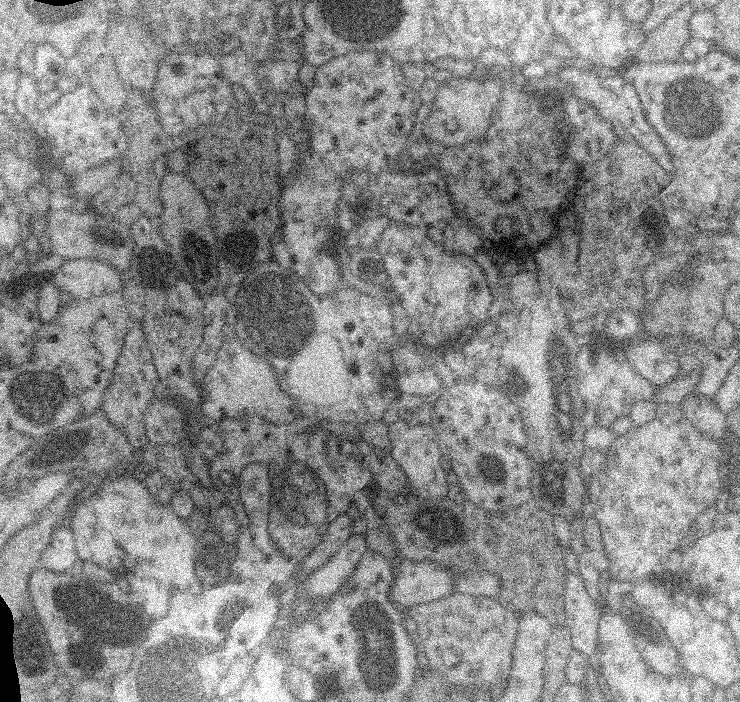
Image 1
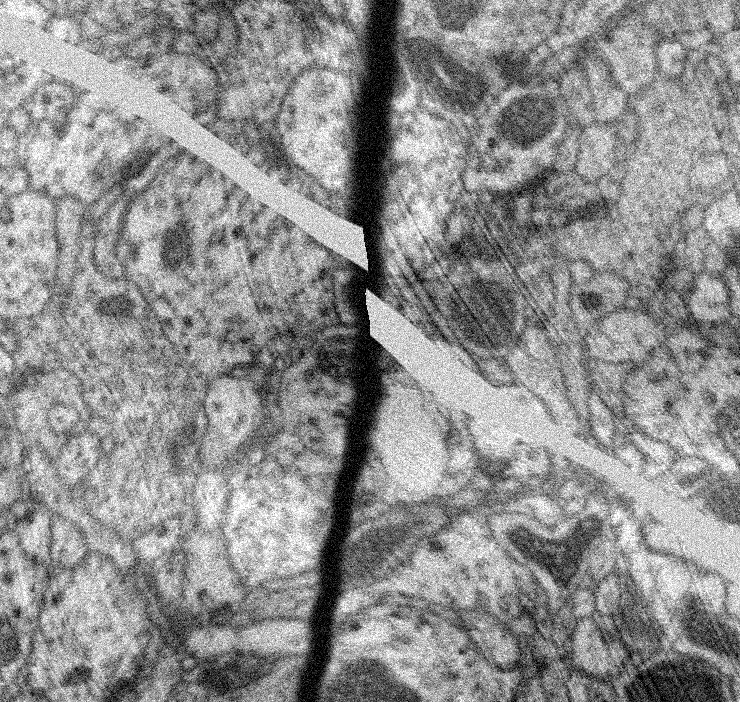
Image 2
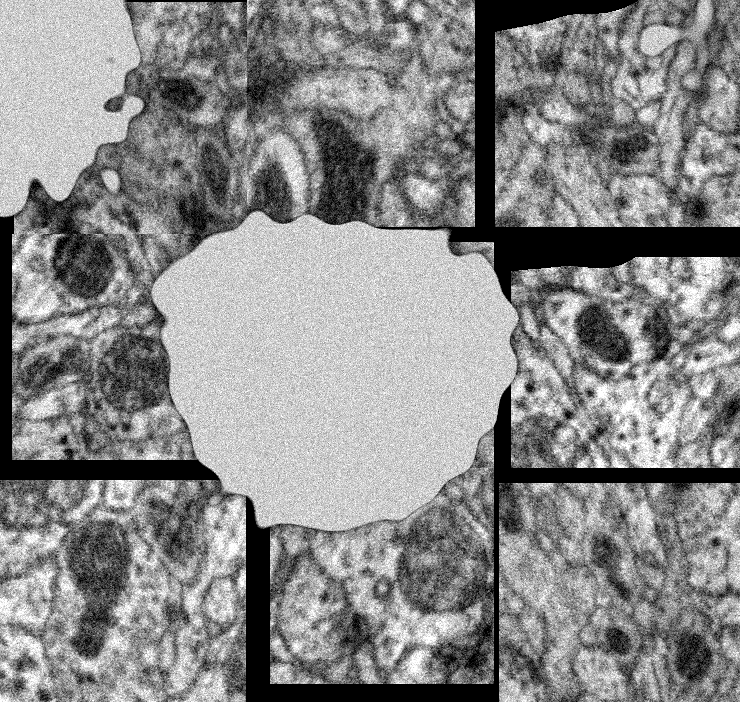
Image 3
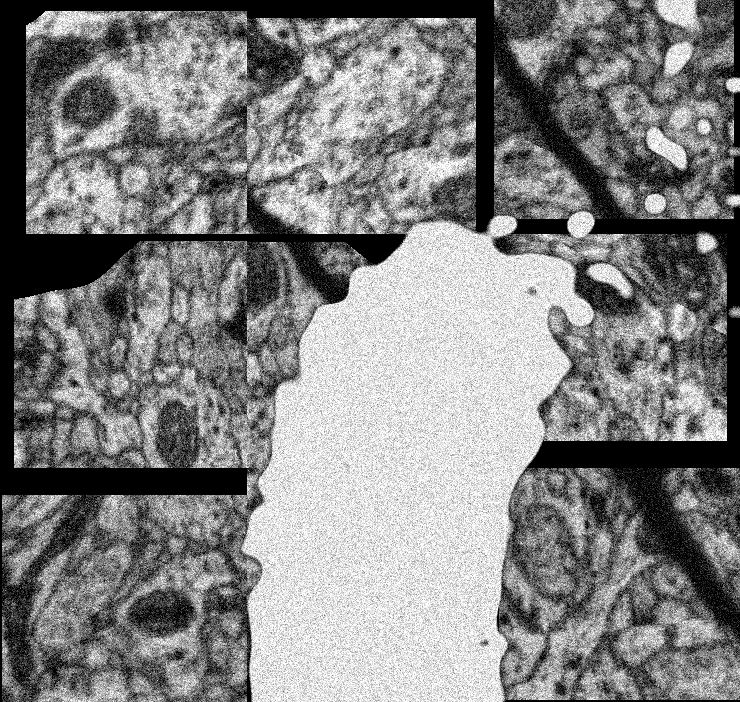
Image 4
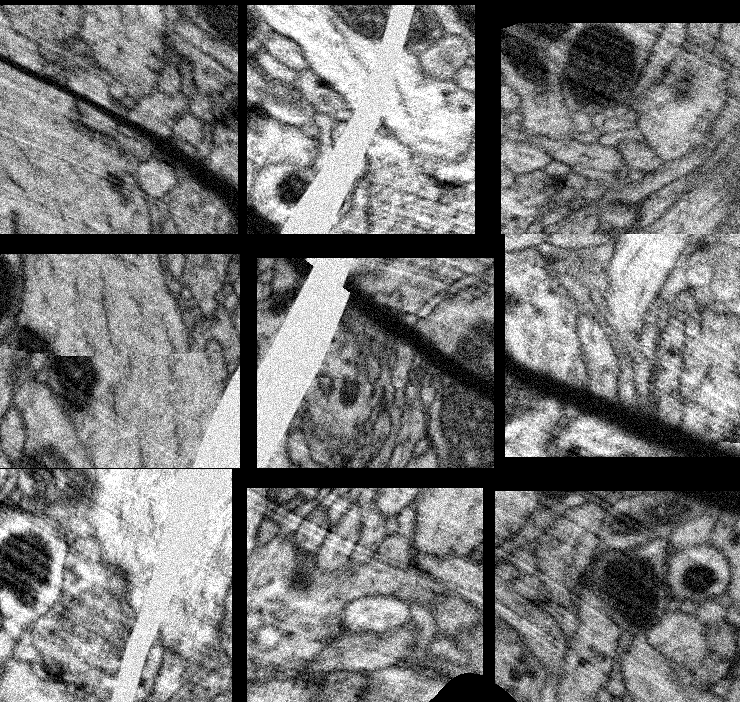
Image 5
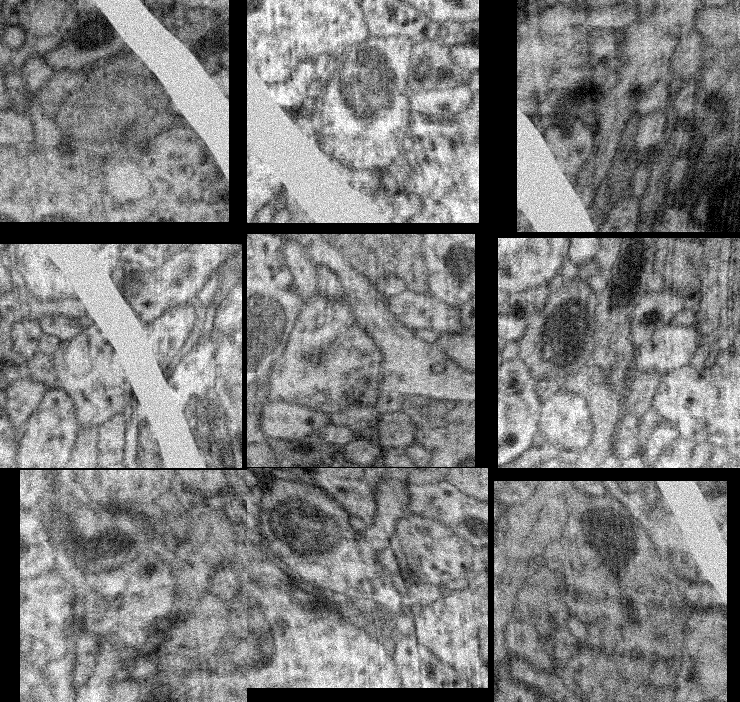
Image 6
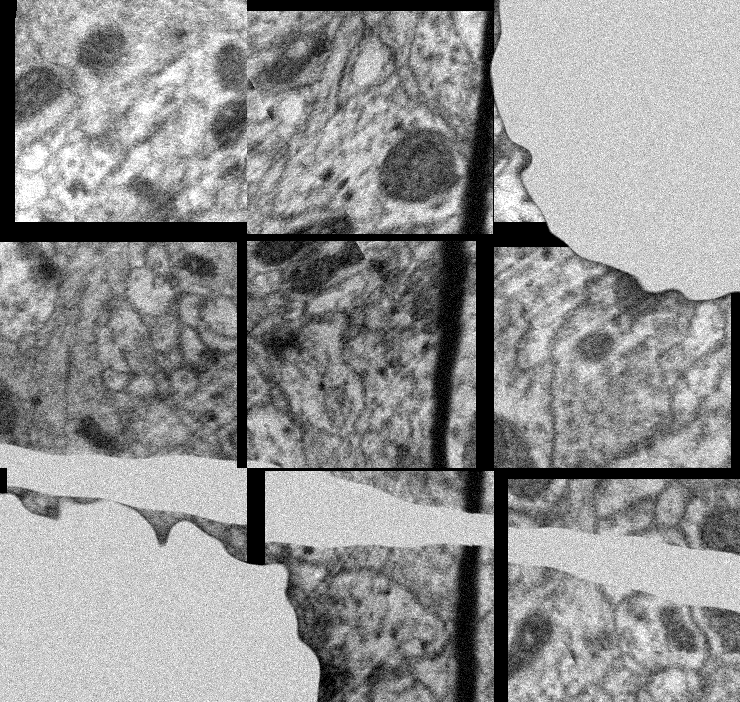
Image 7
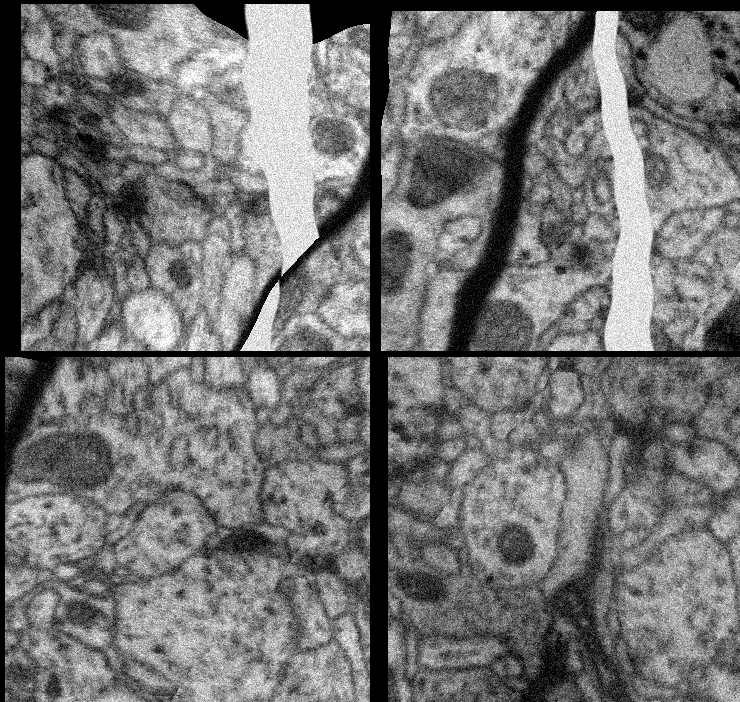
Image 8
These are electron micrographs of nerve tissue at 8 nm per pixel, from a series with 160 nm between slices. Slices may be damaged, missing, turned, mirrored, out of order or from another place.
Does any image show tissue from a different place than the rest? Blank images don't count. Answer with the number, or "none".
5

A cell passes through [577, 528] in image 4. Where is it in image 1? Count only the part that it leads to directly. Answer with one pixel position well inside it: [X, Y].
[312, 503]

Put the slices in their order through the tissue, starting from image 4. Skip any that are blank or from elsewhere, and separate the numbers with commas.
4, 1, 8, 2, 6, 3, 7

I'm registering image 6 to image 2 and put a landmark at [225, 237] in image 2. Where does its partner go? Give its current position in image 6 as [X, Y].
[283, 625]

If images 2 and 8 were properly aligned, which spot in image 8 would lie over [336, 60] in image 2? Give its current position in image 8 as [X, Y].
[167, 460]

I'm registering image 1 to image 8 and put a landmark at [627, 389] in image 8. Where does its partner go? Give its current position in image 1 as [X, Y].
[574, 298]

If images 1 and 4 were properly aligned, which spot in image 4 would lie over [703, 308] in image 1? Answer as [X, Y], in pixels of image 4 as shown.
[198, 640]

